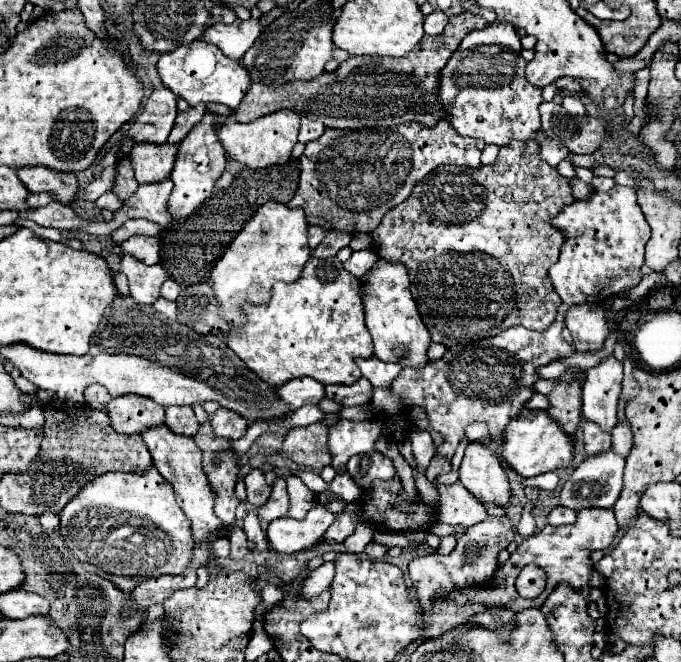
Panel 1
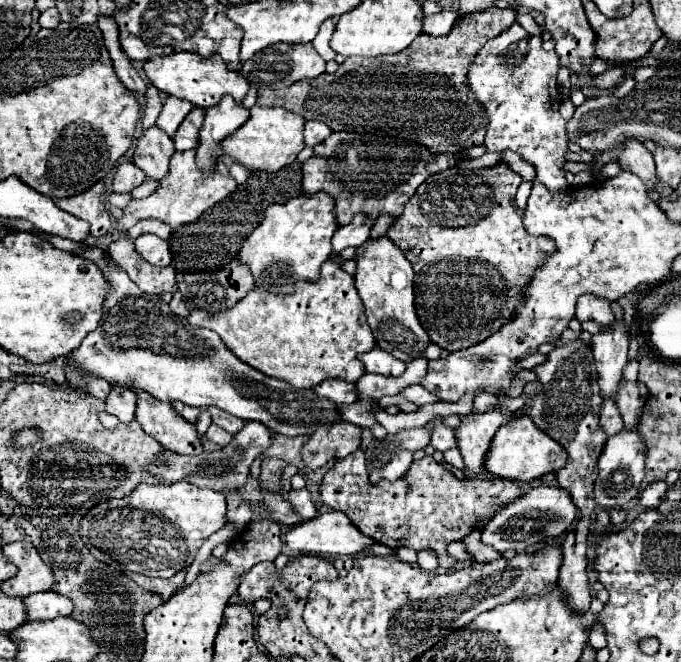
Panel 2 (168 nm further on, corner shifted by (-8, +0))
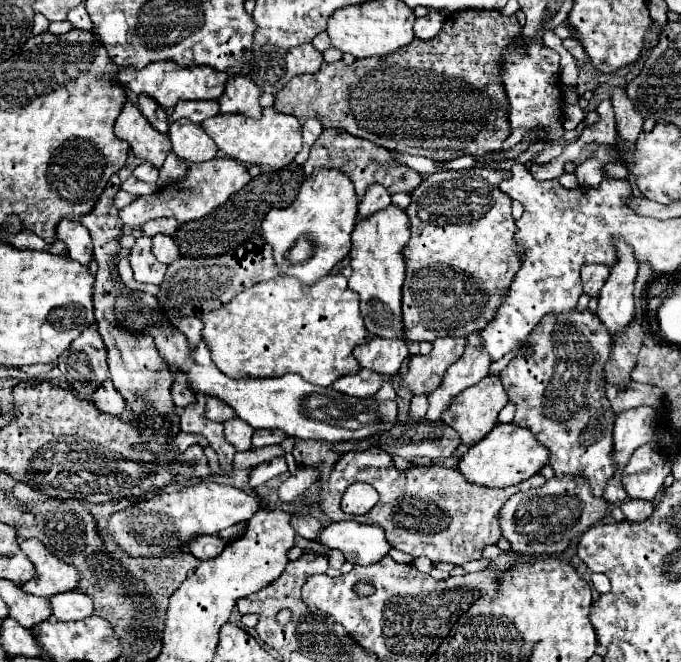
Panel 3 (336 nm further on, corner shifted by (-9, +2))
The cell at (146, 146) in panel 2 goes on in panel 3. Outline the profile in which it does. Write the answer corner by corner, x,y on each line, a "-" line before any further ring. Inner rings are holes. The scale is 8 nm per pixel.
126,102
122,114
116,120
114,132
118,134
118,138
126,140
132,146
134,154
140,160
150,162
156,168
164,164
168,152
172,150
168,134
162,134
154,126
150,126
146,116
132,102

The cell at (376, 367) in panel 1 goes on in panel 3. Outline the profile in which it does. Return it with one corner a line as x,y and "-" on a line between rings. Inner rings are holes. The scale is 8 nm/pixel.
372,338
368,344
354,348
354,356
358,358
360,366
382,376
394,376
408,354
410,350
406,342
390,342
386,338

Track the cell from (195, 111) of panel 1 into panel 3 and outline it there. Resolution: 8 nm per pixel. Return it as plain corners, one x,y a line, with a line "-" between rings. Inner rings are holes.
178,120
170,124
168,134
172,140
172,152
180,158
186,158
190,162
202,162
218,154
218,146
214,146
214,140
204,132
202,124

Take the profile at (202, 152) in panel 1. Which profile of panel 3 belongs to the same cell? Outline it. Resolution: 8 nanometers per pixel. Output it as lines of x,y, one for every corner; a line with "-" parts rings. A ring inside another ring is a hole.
232,76
230,86
226,86
220,104
220,114
242,114
258,120
262,116
262,106
258,104
258,96
262,92
254,82
246,76

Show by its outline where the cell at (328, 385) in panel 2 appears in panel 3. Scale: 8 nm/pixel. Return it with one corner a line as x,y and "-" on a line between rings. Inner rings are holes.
362,368
354,376
342,376
332,384
334,390
348,396
356,396
356,398
370,398
372,394
380,390
380,386
382,386
382,376
366,368

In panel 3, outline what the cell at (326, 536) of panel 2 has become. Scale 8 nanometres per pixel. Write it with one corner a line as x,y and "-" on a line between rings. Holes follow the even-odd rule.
354,520
326,524
316,540
330,550
340,550
348,562
360,566
376,564
390,550
380,526
358,524

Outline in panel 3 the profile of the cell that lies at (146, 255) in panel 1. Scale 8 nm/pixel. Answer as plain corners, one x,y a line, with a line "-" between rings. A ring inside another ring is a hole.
156,234
152,238
152,254
162,264
172,264
180,256
178,246
174,244
174,240
170,236
164,236
164,234

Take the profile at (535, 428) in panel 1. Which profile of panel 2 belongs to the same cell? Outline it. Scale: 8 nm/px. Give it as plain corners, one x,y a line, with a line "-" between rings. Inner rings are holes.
519,416
509,420
497,430
493,436
493,444
489,446
489,456
485,456
485,470
497,478
529,482
541,478
543,474
557,472
565,464
565,450
551,440
545,432
541,432
529,416

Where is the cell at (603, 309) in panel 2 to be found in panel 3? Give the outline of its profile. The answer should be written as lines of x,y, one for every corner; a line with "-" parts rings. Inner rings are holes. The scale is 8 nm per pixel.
590,264
582,268
582,286
584,286
584,294
588,294
590,298
598,298
602,286
606,284
610,270
606,266
600,264

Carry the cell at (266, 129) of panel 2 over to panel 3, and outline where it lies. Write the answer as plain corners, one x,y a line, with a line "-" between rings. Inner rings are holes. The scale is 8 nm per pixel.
264,108
260,120
242,118
238,114
214,116
202,122
202,128
228,158
238,160
242,164
258,164
258,166
262,164
270,168
284,168
294,160
294,156
302,148
302,134
300,134
302,126
298,118
292,114
276,112
274,108

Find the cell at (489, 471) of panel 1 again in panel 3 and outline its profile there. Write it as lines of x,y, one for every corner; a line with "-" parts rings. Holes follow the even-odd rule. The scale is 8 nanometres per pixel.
486,376
482,382
478,382
478,386
470,386
470,390
454,398
454,402
450,404
450,410
442,414
442,422
446,422
450,428
454,428
460,434
462,444
472,446
480,442
494,428
494,424
498,424
498,412
506,406
506,402
508,402
508,394
502,382
496,376

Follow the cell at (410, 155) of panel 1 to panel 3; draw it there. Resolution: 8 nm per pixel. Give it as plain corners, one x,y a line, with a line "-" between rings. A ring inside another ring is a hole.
334,128
322,132
322,136
318,138
318,142
312,146
310,158
304,162
302,168
304,168
306,176
310,176
316,168
338,168
338,170
342,170
344,174
350,176
350,180
354,184
354,190
356,190
358,202
364,198
368,186
374,184
374,182
386,186
386,190
390,194
412,192
422,182
422,176
416,170
412,170
412,168
400,164
398,160
394,160
394,152
392,150
376,146
370,140
362,140
362,138
350,136
350,134
334,130

